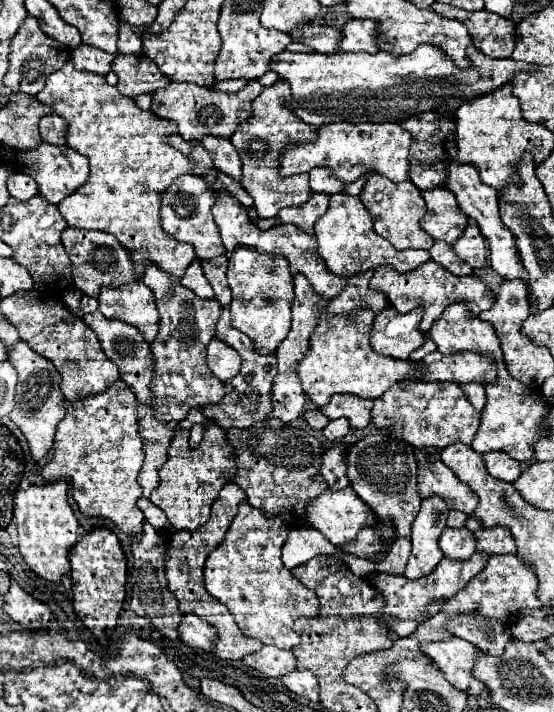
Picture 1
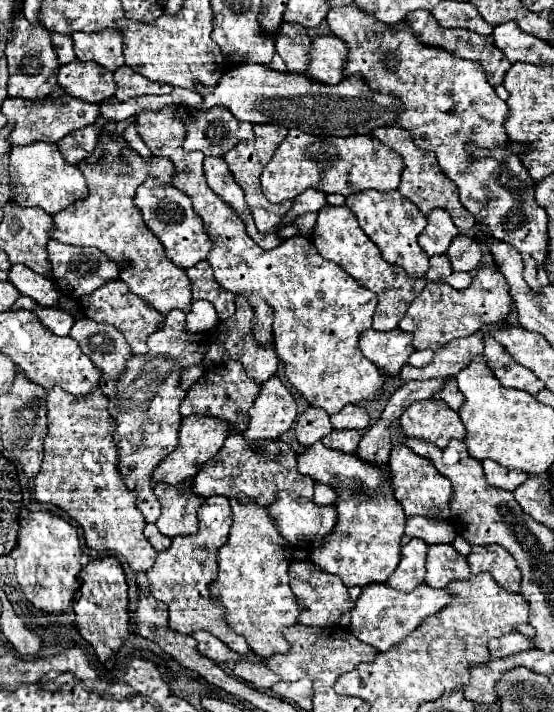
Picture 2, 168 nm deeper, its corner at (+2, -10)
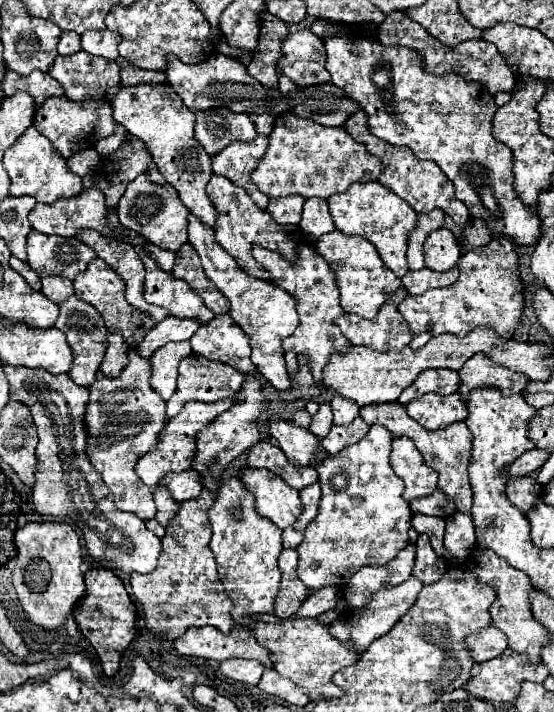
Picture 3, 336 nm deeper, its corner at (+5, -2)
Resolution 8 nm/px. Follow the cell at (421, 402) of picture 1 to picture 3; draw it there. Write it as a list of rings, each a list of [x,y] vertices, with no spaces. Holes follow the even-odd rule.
[[[429,392],[423,398],[411,400],[405,408],[413,420],[417,420],[425,430],[431,432],[441,430],[443,426],[449,426],[453,422],[463,422],[467,418],[461,394],[441,396],[437,392]]]

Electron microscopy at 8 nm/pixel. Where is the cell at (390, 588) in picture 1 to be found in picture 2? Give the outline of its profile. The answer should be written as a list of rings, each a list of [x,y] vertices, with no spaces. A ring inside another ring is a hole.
[[[368,584],[352,610],[352,622],[348,630],[364,644],[374,646],[380,652],[390,650],[392,644],[402,642],[412,630],[416,630],[426,616],[436,614],[442,606],[450,602],[446,588],[430,588],[422,584],[412,592],[398,592],[386,584]]]

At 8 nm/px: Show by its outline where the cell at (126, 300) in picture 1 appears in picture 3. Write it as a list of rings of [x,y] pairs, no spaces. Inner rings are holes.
[[[95,258],[87,266],[85,274],[79,274],[75,278],[75,294],[77,294],[79,300],[89,302],[91,306],[95,306],[97,312],[105,318],[105,324],[107,324],[109,332],[121,334],[131,348],[139,346],[141,340],[149,334],[149,330],[153,330],[155,324],[157,324],[147,312],[137,310],[135,306],[131,306],[125,300],[125,282],[123,282],[123,278],[119,278],[119,274],[115,270],[111,270],[111,266],[105,264],[105,262],[101,262],[99,258]]]

